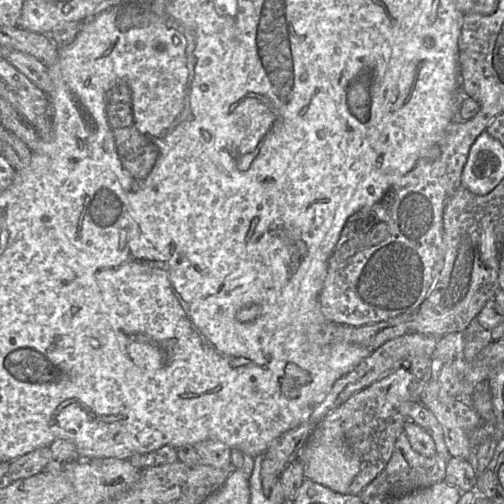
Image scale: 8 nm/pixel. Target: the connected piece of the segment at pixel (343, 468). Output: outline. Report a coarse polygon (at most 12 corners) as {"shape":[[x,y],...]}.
{"shape":[[321,421],[299,459],[306,478],[348,494],[360,460]]}

